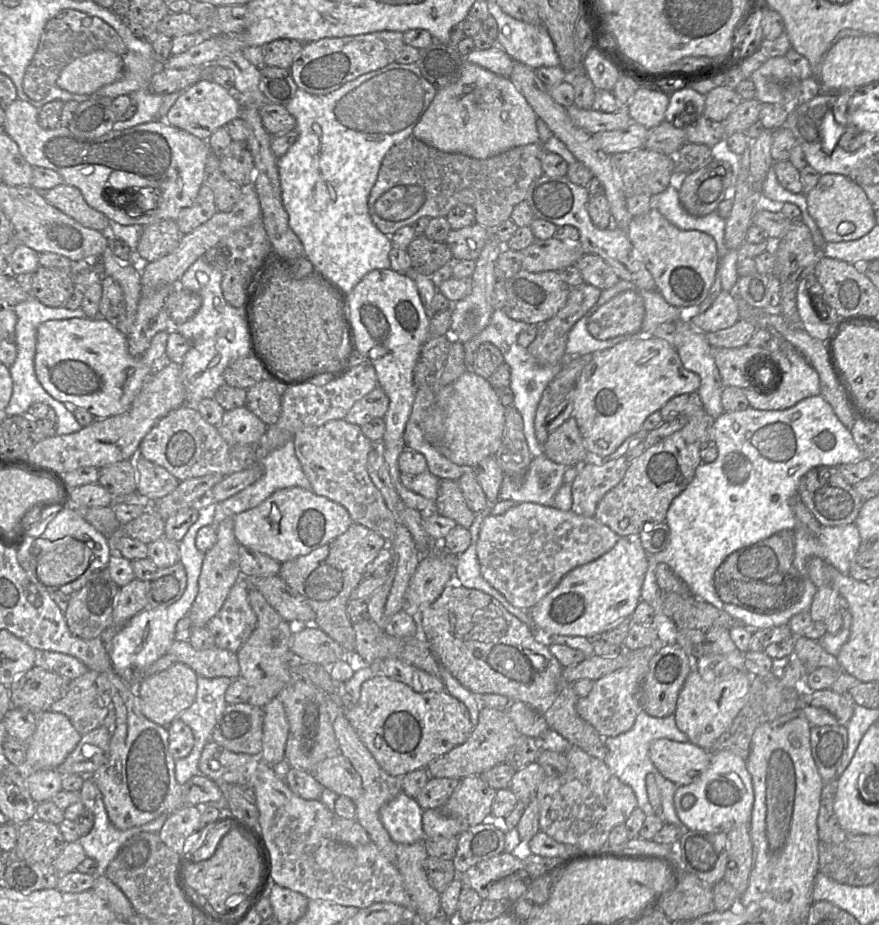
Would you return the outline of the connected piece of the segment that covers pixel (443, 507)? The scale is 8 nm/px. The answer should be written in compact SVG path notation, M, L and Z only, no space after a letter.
M455 480L440 481L435 503L437 514L454 520L458 526L469 529L475 521L476 513L466 504L459 484Z

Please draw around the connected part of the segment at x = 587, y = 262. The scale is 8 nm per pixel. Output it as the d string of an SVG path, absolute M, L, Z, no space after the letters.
M584 254L576 263L584 283L605 290L620 281L613 268L597 254Z

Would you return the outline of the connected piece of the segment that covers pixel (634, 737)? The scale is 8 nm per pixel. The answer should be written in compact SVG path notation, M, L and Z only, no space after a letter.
M641 711L632 728L620 735L603 738L606 753L604 762L609 770L635 793L638 808L647 815L655 815L656 810L663 813L665 824L679 827L684 834L689 830L678 818L674 807L674 795L678 788L676 784L664 778L650 759L651 744L658 739L669 739L676 742L689 742L688 737L678 729L674 714L667 717L653 717Z

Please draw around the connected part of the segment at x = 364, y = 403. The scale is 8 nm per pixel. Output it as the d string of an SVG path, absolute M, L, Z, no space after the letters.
M378 386L358 400L349 410L344 420L362 426L374 418L383 418L389 406L389 398Z

